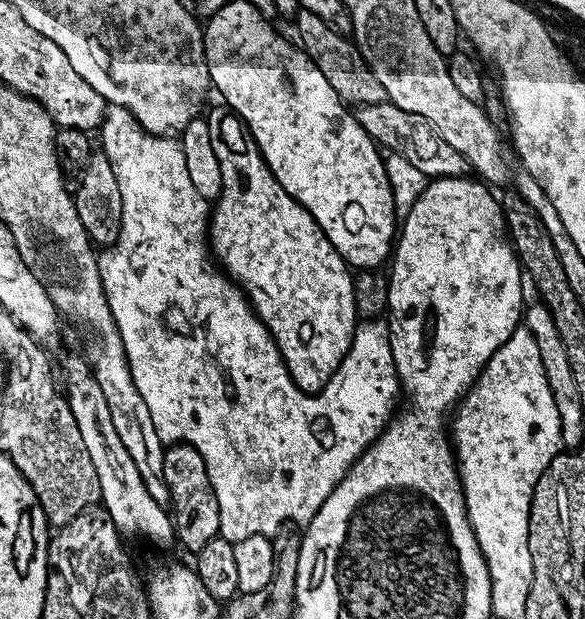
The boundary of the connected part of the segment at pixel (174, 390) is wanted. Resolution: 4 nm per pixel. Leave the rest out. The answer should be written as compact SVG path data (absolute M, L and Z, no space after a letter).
M109 105L104 111L104 121L98 127L98 135L100 134L100 142L102 145L102 152L110 160L110 164L114 168L114 176L118 180L118 192L122 192L122 220L120 221L120 235L114 247L114 253L121 258L120 266L107 266L107 264L100 267L100 279L102 280L102 288L106 292L106 300L110 304L110 312L114 316L114 324L118 328L118 332L122 336L122 344L124 345L124 355L128 361L130 368L130 376L134 380L134 388L138 388L138 396L142 396L142 400L146 400L146 408L150 408L150 420L154 420L154 429L158 431L160 441L165 444L183 444L185 446L192 446L202 456L202 460L206 464L206 472L212 481L214 488L214 496L218 496L218 512L220 513L220 533L219 537L225 538L227 542L237 543L246 540L246 536L258 536L259 534L267 534L273 536L276 534L283 522L296 522L299 524L307 524L318 512L318 508L322 508L322 504L326 500L326 496L330 496L330 492L342 480L342 476L346 476L346 472L358 460L358 456L362 456L362 452L368 445L370 445L376 437L383 432L385 426L388 425L390 419L393 417L394 409L392 405L396 402L396 394L401 393L400 377L396 375L394 368L394 356L390 348L390 340L388 339L388 323L384 320L364 320L357 325L356 333L352 335L352 346L348 349L348 354L342 360L342 364L333 372L332 378L322 387L321 390L315 392L305 392L300 390L292 380L291 375L288 374L288 368L284 363L284 357L280 355L280 349L276 341L272 339L272 333L268 331L267 326L264 325L263 320L257 316L253 309L252 303L248 300L247 295L239 286L236 285L233 279L229 278L227 274L221 272L210 261L210 247L208 244L208 224L210 221L210 203L205 198L198 196L198 191L194 188L194 183L190 181L190 172L186 168L186 156L182 156L182 148L179 141L172 136L161 136L159 134L149 134L147 130L142 129L136 122L135 116L125 108L125 106Z

